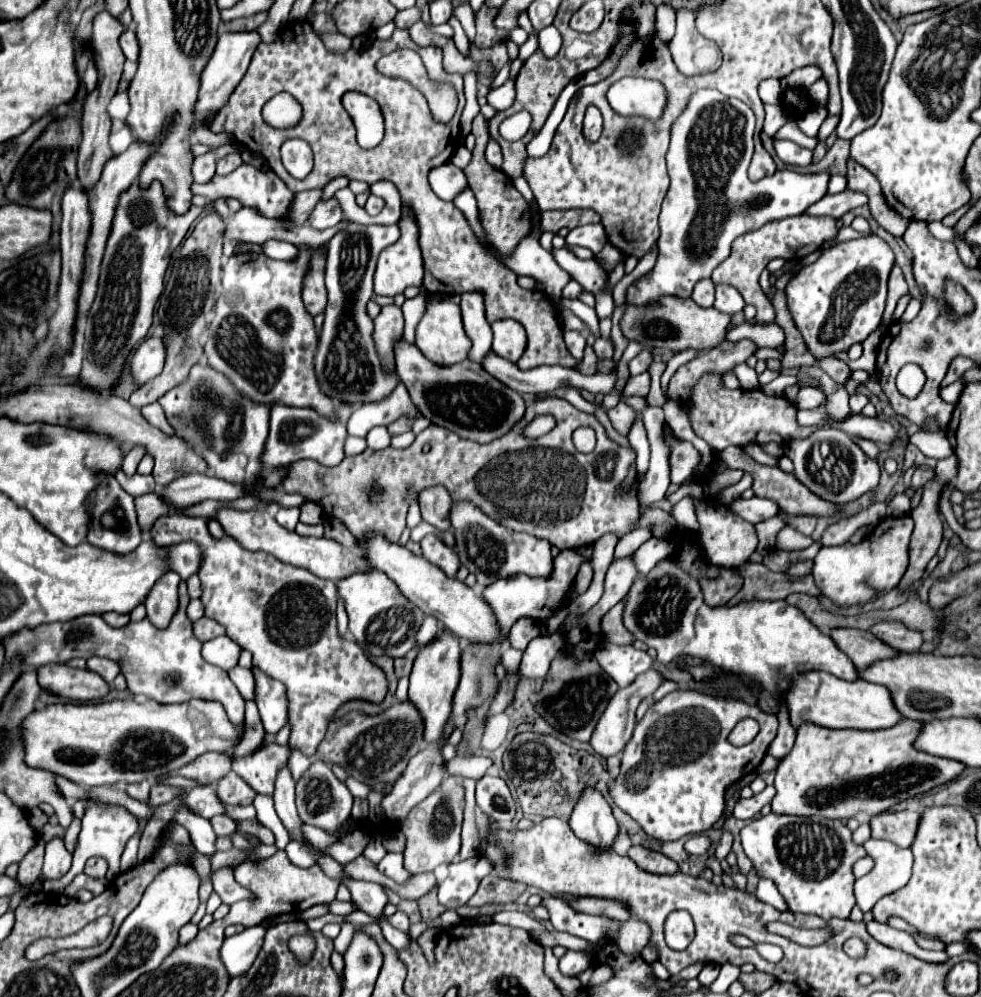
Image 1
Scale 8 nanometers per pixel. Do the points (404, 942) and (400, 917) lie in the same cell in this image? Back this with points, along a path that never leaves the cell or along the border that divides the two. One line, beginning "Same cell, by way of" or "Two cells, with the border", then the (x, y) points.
Two cells, with the border (379, 919), (380, 921), (387, 921), (389, 925), (392, 925), (394, 928), (397, 928), (402, 932), (408, 933)

